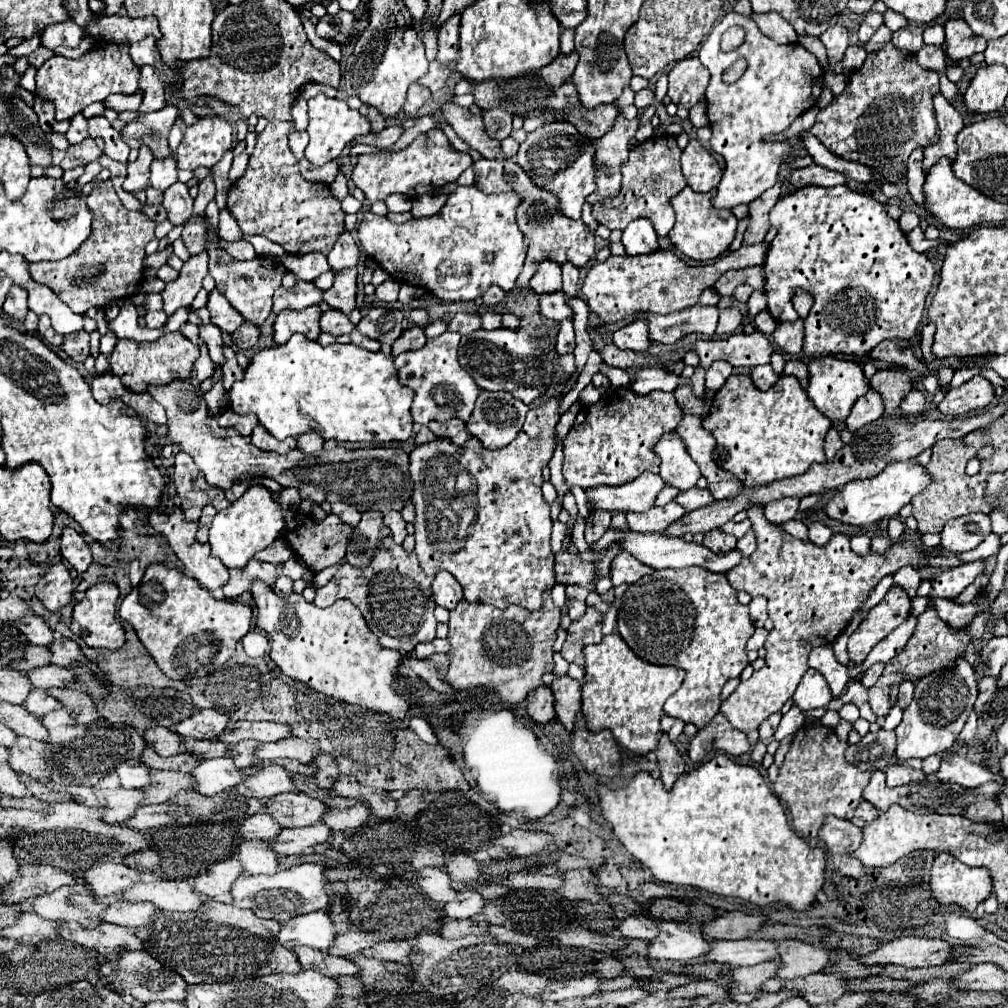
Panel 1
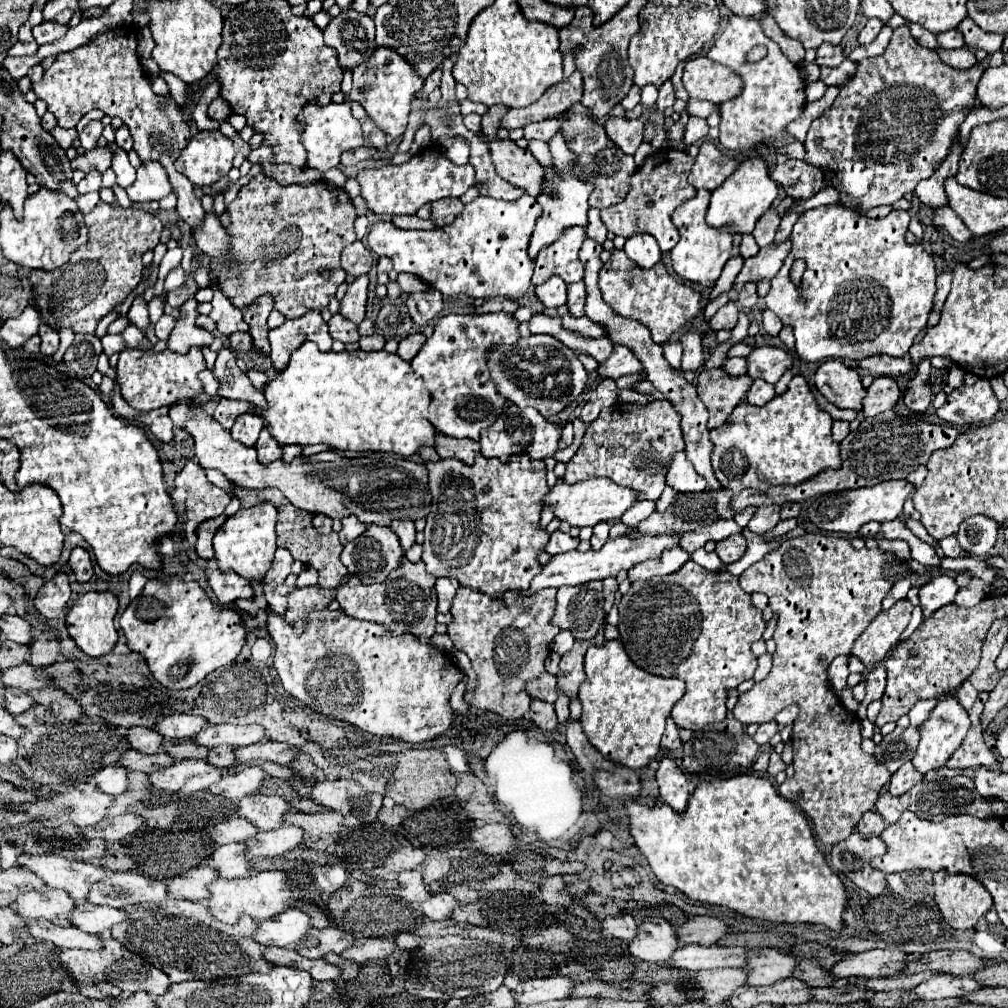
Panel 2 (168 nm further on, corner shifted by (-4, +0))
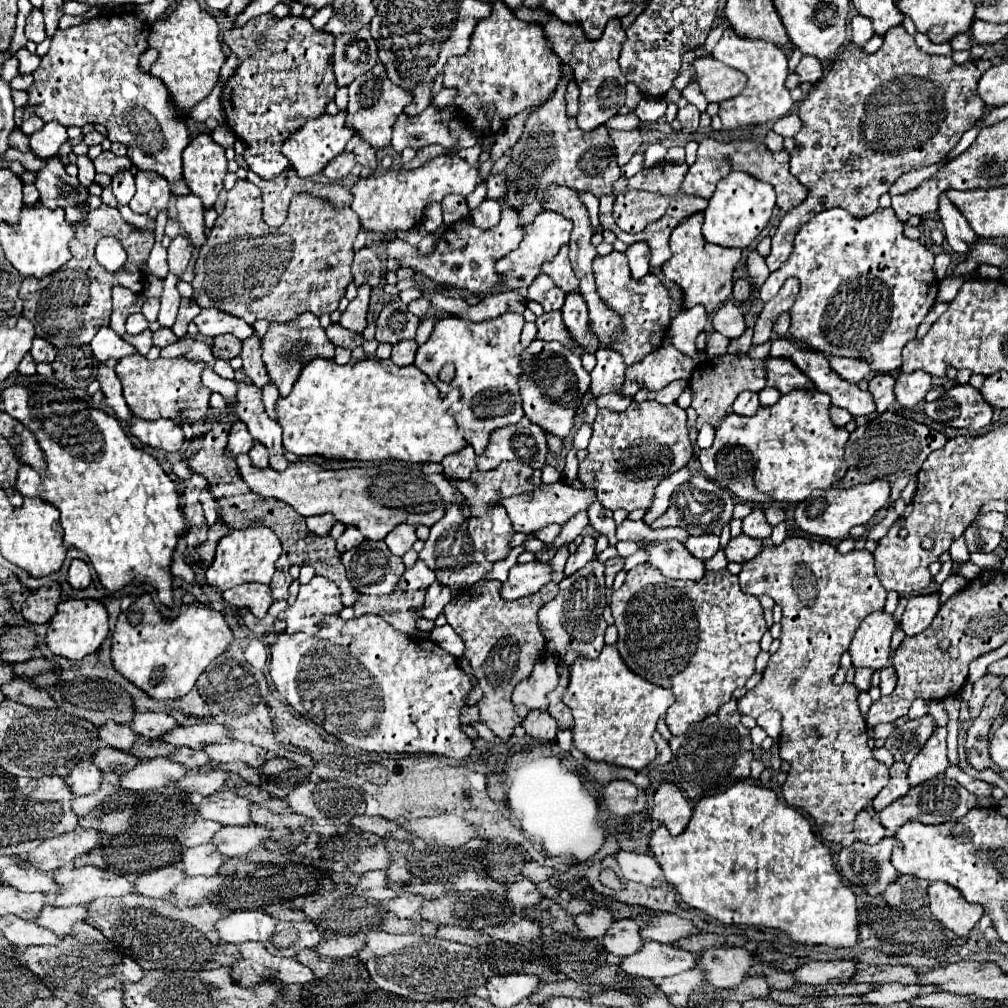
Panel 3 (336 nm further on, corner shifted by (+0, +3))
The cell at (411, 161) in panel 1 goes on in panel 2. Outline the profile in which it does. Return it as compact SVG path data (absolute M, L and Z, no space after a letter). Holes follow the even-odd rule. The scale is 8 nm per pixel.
M429 149L415 155L409 163L403 165L385 165L379 169L363 169L357 175L361 185L361 197L367 203L367 209L377 215L415 215L425 203L433 203L443 197L461 197L467 189L475 185L475 171L471 165L457 167L451 163L439 149Z

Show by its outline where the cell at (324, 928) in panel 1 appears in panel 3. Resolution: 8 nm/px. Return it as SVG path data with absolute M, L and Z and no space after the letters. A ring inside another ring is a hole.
M261 910L231 912L227 918L217 922L217 932L225 942L267 942L275 934L277 918Z

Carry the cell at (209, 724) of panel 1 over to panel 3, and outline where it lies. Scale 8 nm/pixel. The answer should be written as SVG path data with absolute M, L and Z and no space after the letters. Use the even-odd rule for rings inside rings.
M141 712L133 718L133 730L147 738L161 738L165 736L165 732L171 732L177 726L179 724L173 716L159 712Z

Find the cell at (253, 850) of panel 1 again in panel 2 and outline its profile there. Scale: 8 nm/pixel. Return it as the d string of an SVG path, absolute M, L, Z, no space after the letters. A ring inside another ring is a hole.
M227 843L227 845L213 849L213 853L209 857L209 865L223 879L235 879L235 877L251 873L249 857L245 855L243 843Z

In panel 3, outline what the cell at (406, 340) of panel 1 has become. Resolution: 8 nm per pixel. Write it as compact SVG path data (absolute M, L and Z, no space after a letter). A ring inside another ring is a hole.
M403 340L403 344L393 346L391 360L393 360L397 366L413 364L413 360L415 360L415 352L417 352L417 346L419 346L419 344L417 344L415 340Z

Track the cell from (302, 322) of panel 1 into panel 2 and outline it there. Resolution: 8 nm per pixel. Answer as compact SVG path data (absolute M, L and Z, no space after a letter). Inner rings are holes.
M307 311L301 319L287 319L281 327L269 331L271 363L275 371L283 371L289 363L289 355L305 341L317 343L319 351L331 351L333 339L327 331L319 311Z

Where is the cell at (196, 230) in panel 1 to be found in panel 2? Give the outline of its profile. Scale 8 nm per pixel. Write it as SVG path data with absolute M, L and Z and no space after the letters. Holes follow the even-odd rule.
M135 27L97 33L89 43L69 53L59 53L53 65L43 73L41 81L33 85L33 91L47 103L47 109L57 117L57 125L63 129L73 129L91 109L99 109L109 117L121 117L123 125L131 131L135 141L133 149L139 159L143 163L159 161L165 167L173 193L177 195L177 213L185 223L195 227L205 217L201 199L195 197L193 183L175 171L175 161L191 139L189 123L171 95L161 103L161 97L153 93L151 79L143 73L137 55L137 39L139 31Z

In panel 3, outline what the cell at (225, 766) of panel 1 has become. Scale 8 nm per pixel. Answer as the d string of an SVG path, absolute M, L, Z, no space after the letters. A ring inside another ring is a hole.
M153 758L137 764L131 772L121 776L121 786L129 790L159 790L163 786L173 786L189 770L169 758Z

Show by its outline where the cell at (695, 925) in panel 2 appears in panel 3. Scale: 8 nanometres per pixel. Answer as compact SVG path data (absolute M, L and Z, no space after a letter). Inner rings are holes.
M657 914L641 928L643 938L657 940L663 944L677 944L677 940L687 938L693 932L695 924L691 920L679 918L677 914Z

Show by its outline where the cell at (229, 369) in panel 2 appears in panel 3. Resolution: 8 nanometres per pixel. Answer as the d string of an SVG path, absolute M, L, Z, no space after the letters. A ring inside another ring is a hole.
M235 380L235 384L237 384L235 396L237 400L229 402L227 406L239 420L247 424L251 436L271 450L269 466L275 468L277 472L283 472L289 462L285 458L285 450L281 444L281 426L265 412L259 388L253 388L245 380Z

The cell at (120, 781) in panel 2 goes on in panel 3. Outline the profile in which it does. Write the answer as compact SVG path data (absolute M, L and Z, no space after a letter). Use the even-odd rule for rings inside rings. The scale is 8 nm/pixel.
M79 762L69 778L65 778L65 782L69 784L69 788L77 794L77 796L83 796L83 794L91 794L91 792L97 792L101 782L103 782L103 772L93 764L93 762Z

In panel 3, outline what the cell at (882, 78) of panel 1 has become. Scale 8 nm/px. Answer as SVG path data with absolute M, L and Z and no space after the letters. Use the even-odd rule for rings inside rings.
M903 26L889 28L883 46L875 54L865 54L861 48L841 52L829 72L799 104L803 128L795 134L799 150L791 154L791 174L807 186L809 196L781 218L767 256L769 270L775 272L791 256L797 230L817 212L839 206L857 218L865 218L879 208L879 198L889 192L891 184L905 172L941 162L957 146L963 132L985 114L985 102L977 94L979 78L981 72L973 62L959 66L949 56L921 52Z

